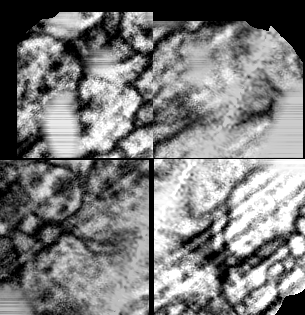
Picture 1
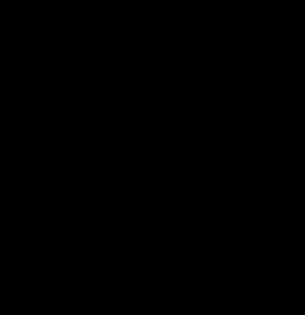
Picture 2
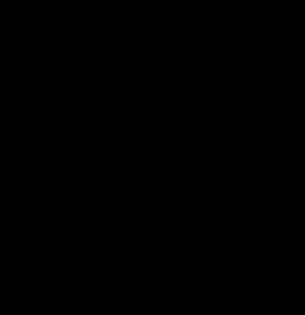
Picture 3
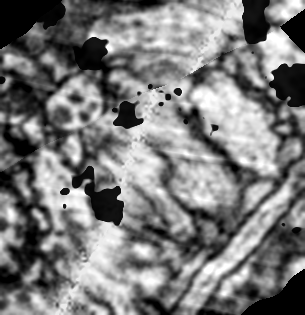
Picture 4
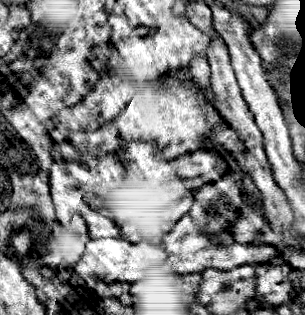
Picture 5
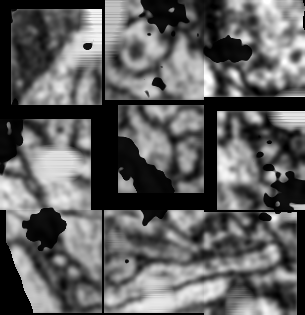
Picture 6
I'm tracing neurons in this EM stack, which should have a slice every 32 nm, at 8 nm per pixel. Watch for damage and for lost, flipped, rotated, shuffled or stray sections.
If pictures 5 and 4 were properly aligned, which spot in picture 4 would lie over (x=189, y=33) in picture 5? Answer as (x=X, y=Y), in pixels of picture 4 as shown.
(x=267, y=153)

